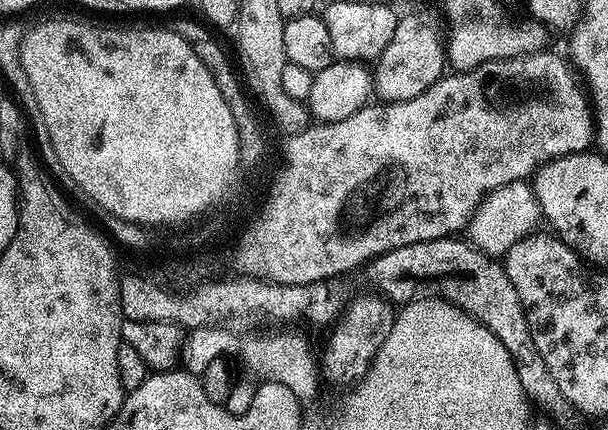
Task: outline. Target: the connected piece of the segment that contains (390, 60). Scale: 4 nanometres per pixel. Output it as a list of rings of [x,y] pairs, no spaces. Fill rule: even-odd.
[[[402,16],[395,27],[395,35],[391,35],[391,43],[387,43],[372,66],[372,92],[376,96],[378,93],[381,96],[378,98],[385,103],[415,99],[415,95],[423,95],[423,91],[440,81],[446,69],[447,53],[442,38],[440,41],[435,30],[421,25],[419,18]]]

